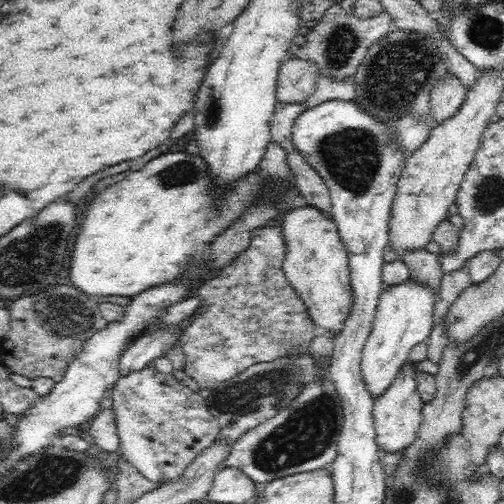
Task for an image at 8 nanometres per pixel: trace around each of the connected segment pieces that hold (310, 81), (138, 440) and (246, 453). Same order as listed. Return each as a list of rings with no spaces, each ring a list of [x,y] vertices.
[[[292,56],[282,63],[277,76],[276,98],[280,102],[304,103],[316,88],[319,68],[315,62]]]
[[[153,366],[142,368],[121,376],[111,391],[107,404],[114,409],[116,415],[116,433],[118,433],[119,451],[127,461],[135,466],[152,482],[170,482],[184,474],[188,464],[203,453],[220,434],[220,423],[208,407],[205,398],[198,392],[190,390],[172,373],[164,374]]]
[[[324,364],[320,367],[320,378],[306,386],[290,406],[240,435],[232,443],[230,454],[222,462],[222,467],[242,469],[256,484],[264,485],[282,476],[330,466],[336,458],[343,410],[328,370],[328,364]]]

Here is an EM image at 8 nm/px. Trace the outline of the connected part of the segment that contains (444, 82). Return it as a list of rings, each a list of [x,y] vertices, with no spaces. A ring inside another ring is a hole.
[[[451,72],[430,90],[430,109],[434,125],[440,125],[458,113],[469,91]]]

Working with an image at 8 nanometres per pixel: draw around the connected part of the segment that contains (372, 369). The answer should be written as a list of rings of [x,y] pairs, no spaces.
[[[409,278],[380,292],[372,330],[364,345],[360,363],[362,378],[374,400],[393,386],[400,368],[408,363],[410,349],[428,340],[435,324],[433,310],[436,301],[436,294],[429,286]]]

